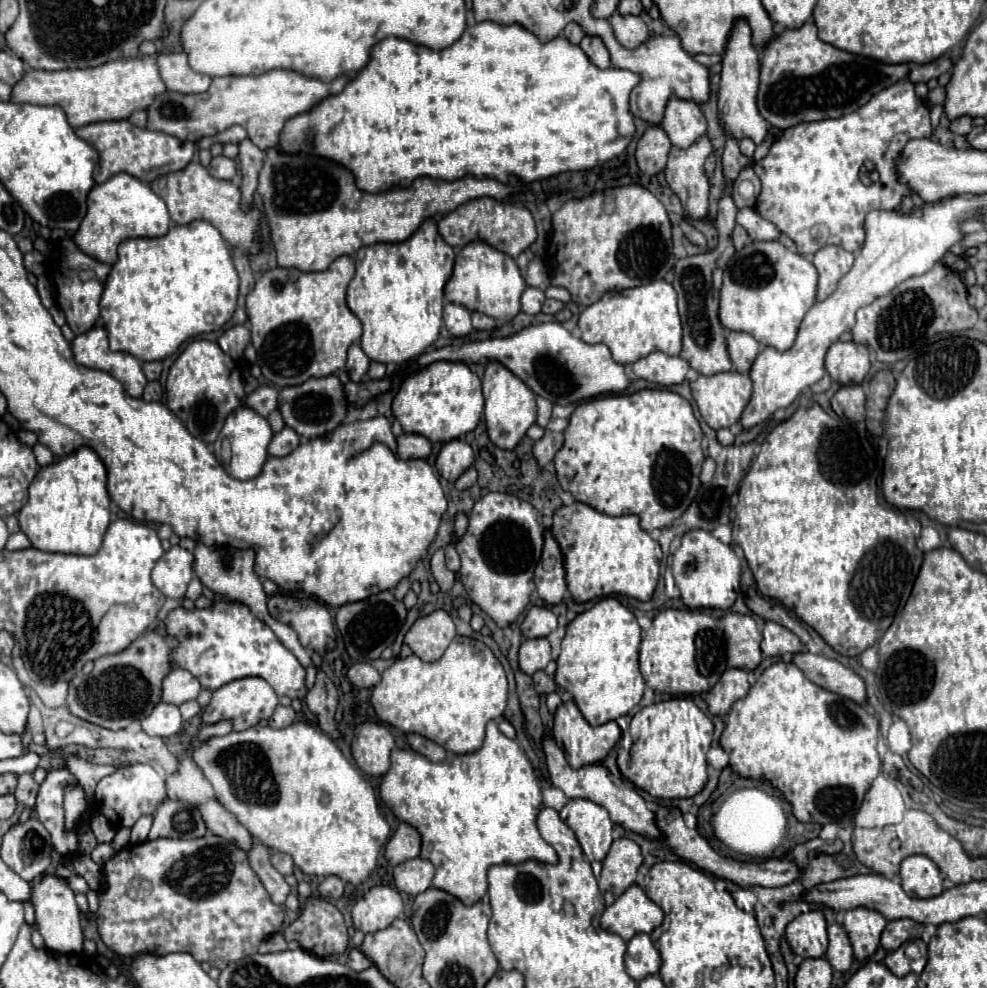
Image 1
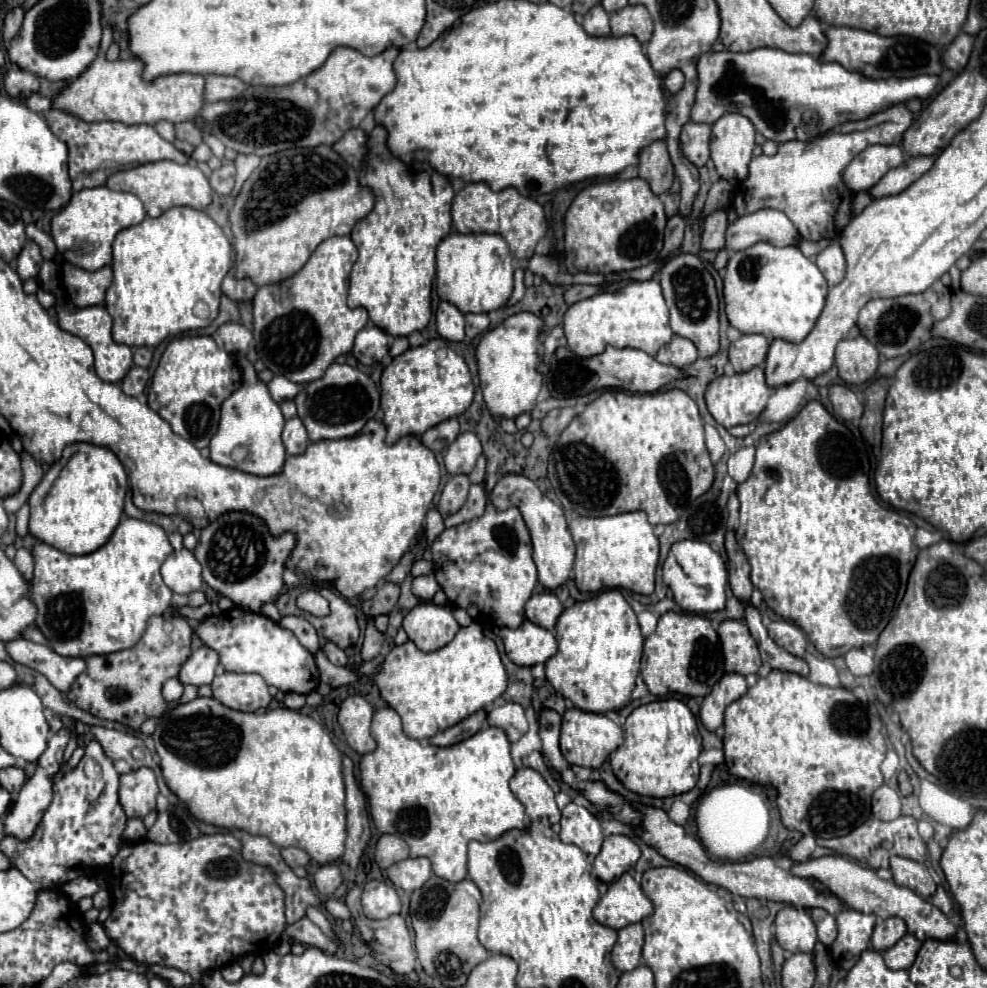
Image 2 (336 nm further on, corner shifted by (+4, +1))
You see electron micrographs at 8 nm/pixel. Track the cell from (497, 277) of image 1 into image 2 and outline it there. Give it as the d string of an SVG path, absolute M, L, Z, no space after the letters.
M449 233L437 245L437 295L447 301L455 303L463 313L489 313L507 303L513 291L513 257L509 253L507 241L501 235L489 233Z

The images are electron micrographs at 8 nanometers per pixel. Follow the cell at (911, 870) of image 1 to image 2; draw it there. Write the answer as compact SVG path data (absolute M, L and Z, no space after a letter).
M891 857L891 873L897 885L907 887L921 897L931 897L935 893L935 883L923 863L905 857Z

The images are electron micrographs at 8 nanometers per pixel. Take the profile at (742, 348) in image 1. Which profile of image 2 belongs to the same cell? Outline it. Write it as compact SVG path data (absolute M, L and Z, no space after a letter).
M743 335L729 347L729 361L737 373L761 365L767 357L769 343L763 335Z

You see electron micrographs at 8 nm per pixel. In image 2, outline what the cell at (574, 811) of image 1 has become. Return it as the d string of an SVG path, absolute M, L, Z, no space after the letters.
M569 803L561 815L561 833L563 843L573 843L587 855L597 855L603 845L601 821L587 809L575 803Z

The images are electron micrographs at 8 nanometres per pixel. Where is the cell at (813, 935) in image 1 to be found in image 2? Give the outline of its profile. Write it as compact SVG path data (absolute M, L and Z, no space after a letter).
M783 907L775 917L775 939L785 951L811 953L817 943L817 931L809 911Z

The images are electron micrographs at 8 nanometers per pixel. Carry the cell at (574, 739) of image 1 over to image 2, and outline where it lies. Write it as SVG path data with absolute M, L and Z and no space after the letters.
M567 709L563 715L563 727L561 727L561 751L565 759L571 765L579 767L591 767L597 769L603 765L607 755L615 751L623 743L623 727L611 721L603 713L589 713L581 709Z

